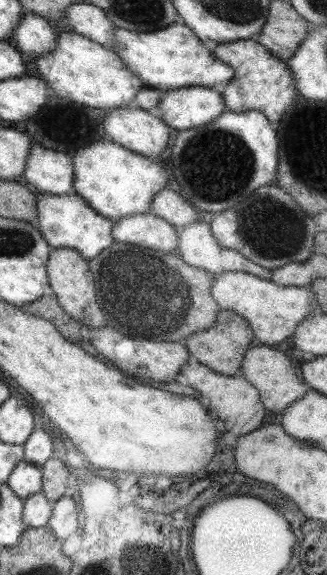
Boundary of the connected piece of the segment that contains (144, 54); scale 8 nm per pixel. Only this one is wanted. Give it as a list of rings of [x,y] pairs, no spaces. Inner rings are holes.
[[[179,21],[161,31],[147,33],[117,28],[114,30],[110,49],[145,87],[153,90],[165,92],[191,86],[219,89],[229,83],[234,74],[231,66],[219,61],[211,53],[211,47],[197,39],[196,35]]]

